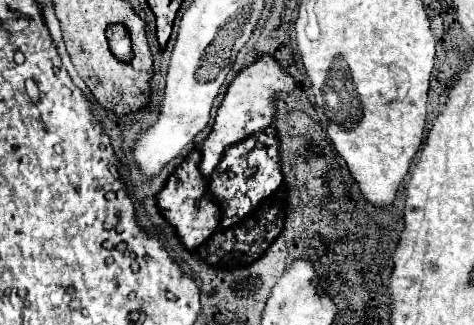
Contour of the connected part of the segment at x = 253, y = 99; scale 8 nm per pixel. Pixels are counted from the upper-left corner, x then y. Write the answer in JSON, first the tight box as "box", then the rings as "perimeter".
{"box":[200,54,298,178],"perimeter":[[[262,54],[258,56],[252,64],[248,64],[230,84],[222,106],[216,112],[216,120],[212,126],[210,136],[202,144],[202,162],[200,162],[200,172],[208,178],[218,162],[222,160],[222,154],[228,146],[244,140],[246,136],[252,136],[258,130],[264,130],[266,126],[272,124],[276,116],[276,98],[278,94],[290,94],[298,88],[298,82],[280,66],[280,62],[270,56]]]}

